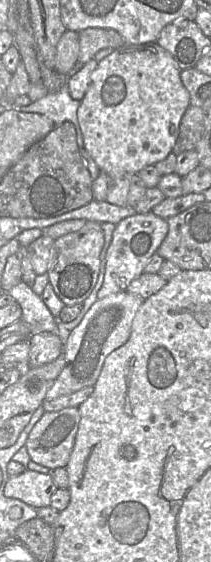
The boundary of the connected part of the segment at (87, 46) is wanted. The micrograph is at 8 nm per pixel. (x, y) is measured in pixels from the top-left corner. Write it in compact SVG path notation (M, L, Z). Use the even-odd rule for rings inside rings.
M87 28L79 32L79 62L85 65L105 48L121 48L126 45L123 37L113 29Z

